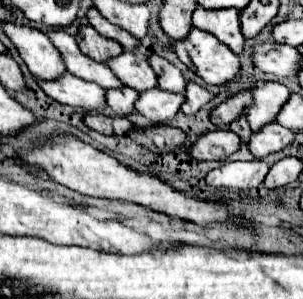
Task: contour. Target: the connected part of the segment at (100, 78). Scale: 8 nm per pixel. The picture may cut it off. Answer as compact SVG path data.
M57 30L57 32L49 32L47 36L53 42L53 46L59 50L67 72L71 72L77 78L83 78L87 82L95 82L105 90L123 86L121 82L117 82L117 76L111 74L107 64L95 62L95 60L87 58L85 54L81 54L81 50L79 50L79 46L77 46L77 42L71 34L67 34L63 30Z

